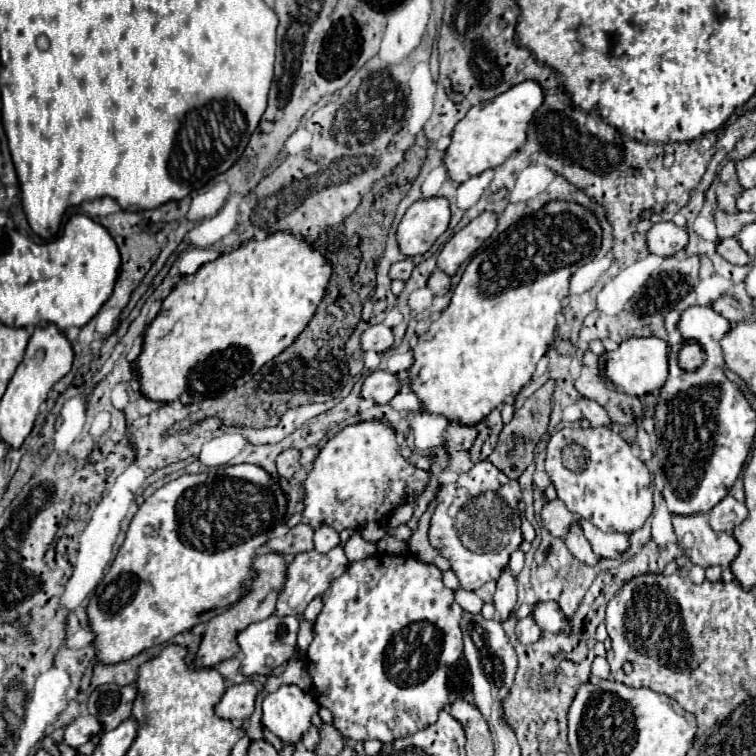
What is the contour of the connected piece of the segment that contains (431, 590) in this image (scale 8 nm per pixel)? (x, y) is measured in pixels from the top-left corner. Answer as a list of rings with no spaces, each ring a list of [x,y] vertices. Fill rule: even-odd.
[[[378,553],[372,555],[364,561],[352,563],[346,573],[342,577],[338,577],[330,589],[322,595],[324,607],[316,619],[316,633],[314,639],[308,647],[306,653],[306,669],[312,675],[312,683],[314,683],[314,693],[316,693],[316,701],[320,707],[330,709],[330,713],[334,715],[334,727],[348,739],[348,741],[368,741],[368,739],[378,739],[382,743],[392,743],[398,737],[406,737],[406,735],[414,735],[416,731],[422,731],[426,727],[430,727],[432,723],[436,723],[438,713],[442,711],[446,699],[448,699],[448,687],[446,687],[446,679],[448,679],[448,667],[462,655],[464,645],[462,645],[462,629],[460,629],[460,617],[464,615],[464,609],[456,603],[454,599],[454,591],[450,591],[444,581],[442,581],[442,573],[436,569],[436,565],[432,563],[424,563],[416,557],[404,557],[404,555],[386,555],[386,553]]]

